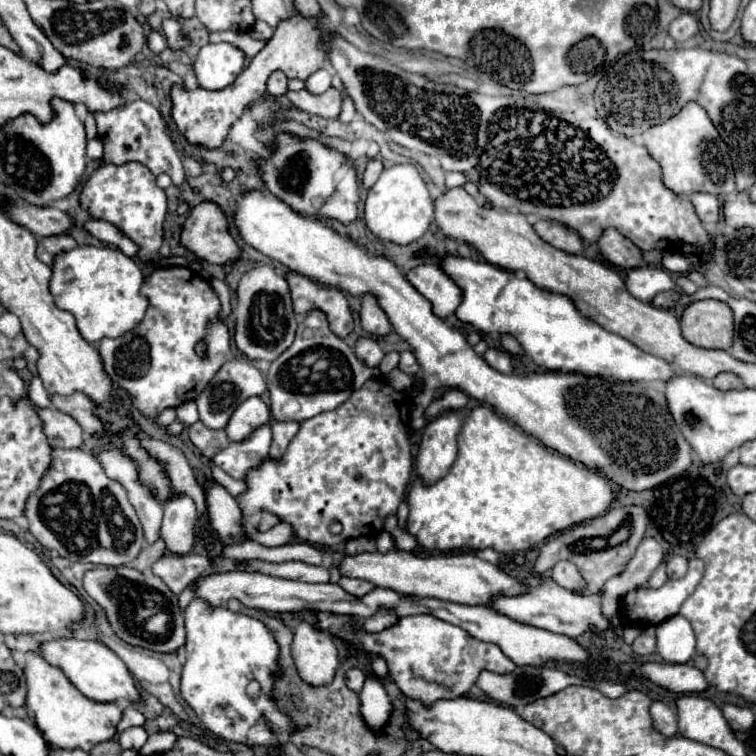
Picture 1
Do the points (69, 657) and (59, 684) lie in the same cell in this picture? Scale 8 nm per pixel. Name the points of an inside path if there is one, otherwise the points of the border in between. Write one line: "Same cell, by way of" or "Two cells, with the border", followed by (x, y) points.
Two cells, with the border (40, 652), (45, 661), (61, 669), (65, 673), (65, 677), (91, 701), (96, 701), (97, 703), (120, 703)

